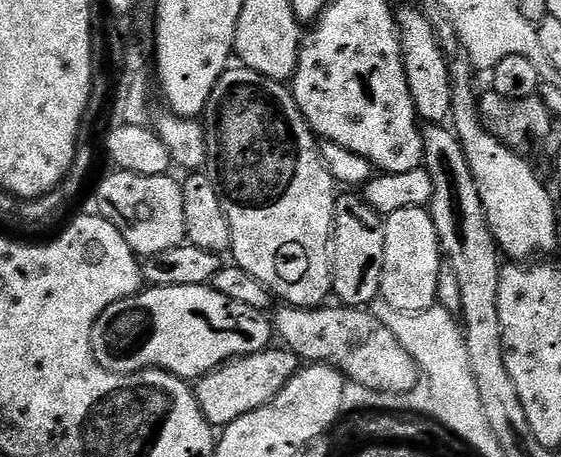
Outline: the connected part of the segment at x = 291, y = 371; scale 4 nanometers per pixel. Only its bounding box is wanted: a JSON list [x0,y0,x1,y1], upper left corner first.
[196,347,299,426]

